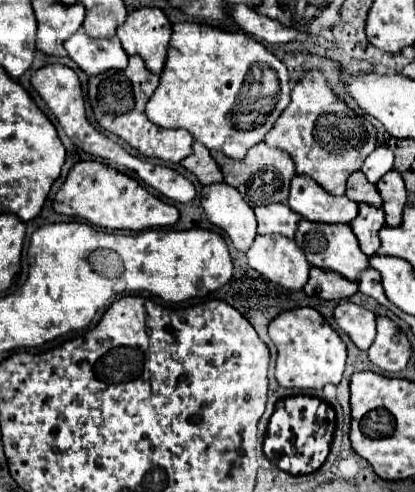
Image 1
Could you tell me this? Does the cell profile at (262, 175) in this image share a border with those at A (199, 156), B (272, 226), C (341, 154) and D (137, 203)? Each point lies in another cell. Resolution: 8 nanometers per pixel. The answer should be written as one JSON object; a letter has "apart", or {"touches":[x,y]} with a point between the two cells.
{"A":{"touches":[217,164]},"B":{"touches":[271,204]},"C":{"touches":[284,151]},"D":"apart"}

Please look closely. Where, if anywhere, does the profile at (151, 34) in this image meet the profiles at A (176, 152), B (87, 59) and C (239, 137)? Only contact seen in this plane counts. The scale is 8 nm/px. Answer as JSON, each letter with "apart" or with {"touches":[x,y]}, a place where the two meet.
{"A":{"touches":[144,63]},"B":{"touches":[121,45]},"C":{"touches":[166,50]}}

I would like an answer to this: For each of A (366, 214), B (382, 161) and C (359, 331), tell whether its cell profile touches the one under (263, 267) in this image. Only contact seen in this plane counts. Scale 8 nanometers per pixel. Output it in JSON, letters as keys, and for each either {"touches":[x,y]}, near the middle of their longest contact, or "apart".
{"A":"apart","B":"apart","C":"apart"}

